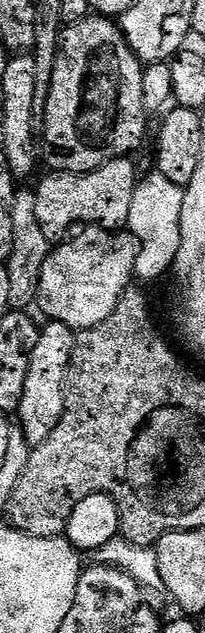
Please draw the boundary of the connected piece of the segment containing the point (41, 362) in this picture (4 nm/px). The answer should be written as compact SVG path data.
M50 321L42 324L37 345L29 357L29 373L25 373L25 393L21 393L21 405L17 412L18 426L23 428L28 443L34 445L45 441L53 429L57 429L57 421L61 421L61 413L65 409L65 377L69 369L69 361L73 357L73 345L76 332L69 329L69 325L61 325Z

